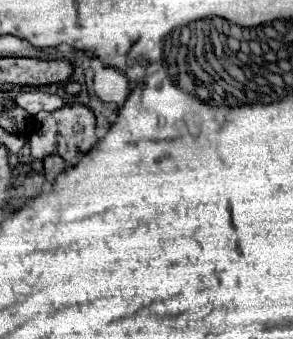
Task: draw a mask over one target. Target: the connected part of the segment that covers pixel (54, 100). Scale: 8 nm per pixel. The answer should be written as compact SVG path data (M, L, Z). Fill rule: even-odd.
M24 92L20 96L16 96L16 104L20 108L24 108L30 116L36 116L38 112L52 112L58 110L62 106L72 104L72 100L64 100L56 94L48 94L48 92Z

